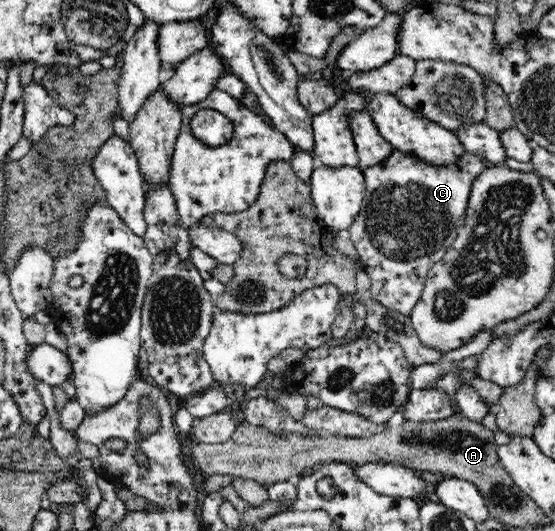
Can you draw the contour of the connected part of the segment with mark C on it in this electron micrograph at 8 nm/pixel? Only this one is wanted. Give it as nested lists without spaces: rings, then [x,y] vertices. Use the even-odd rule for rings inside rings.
[[[395,149],[395,152],[387,158],[387,162],[379,162],[379,166],[371,166],[363,171],[366,189],[362,208],[346,235],[355,245],[363,269],[370,276],[369,293],[373,300],[408,316],[421,298],[431,267],[435,262],[442,260],[445,252],[457,239],[473,181],[487,166],[478,155],[469,152],[461,154],[459,162],[453,162],[451,166],[433,166],[411,154],[404,154]]]

